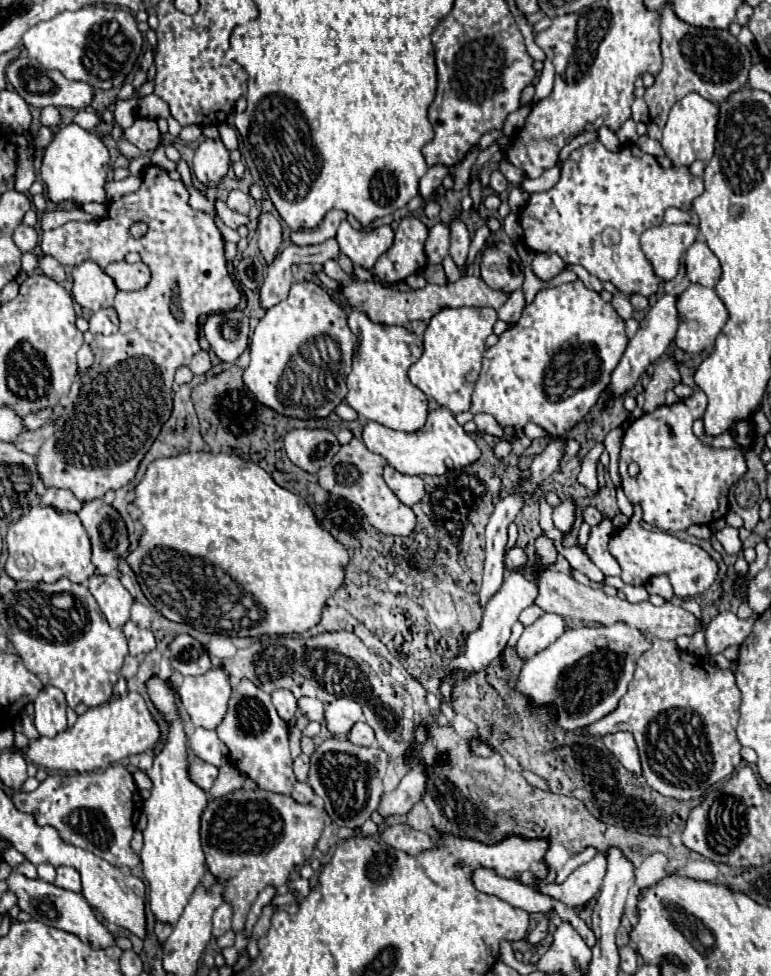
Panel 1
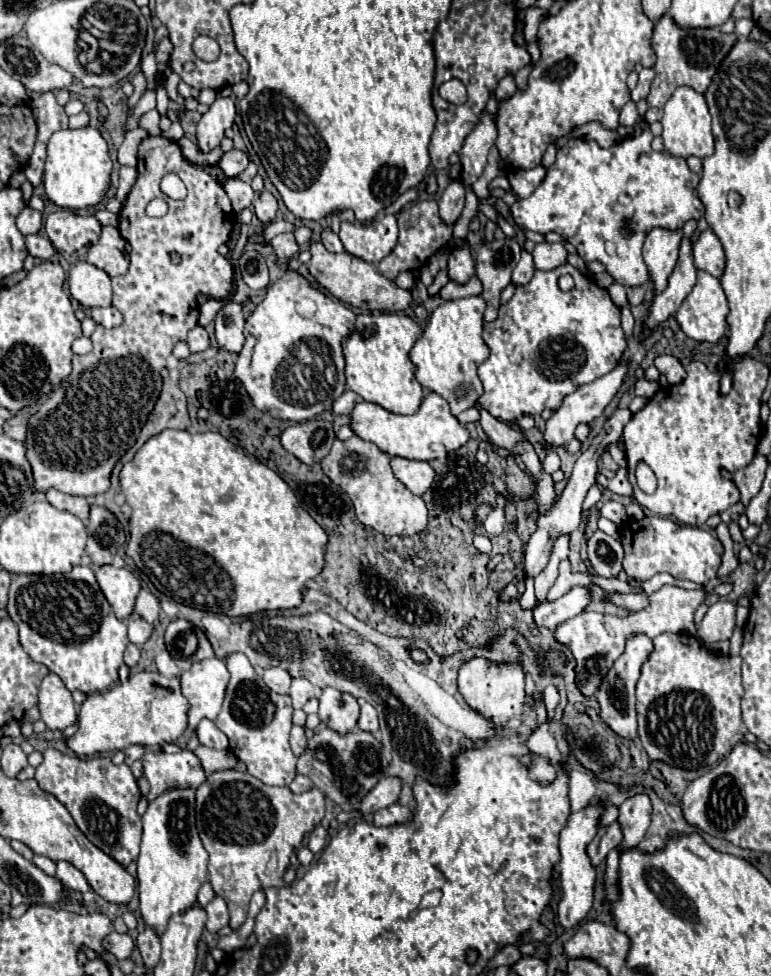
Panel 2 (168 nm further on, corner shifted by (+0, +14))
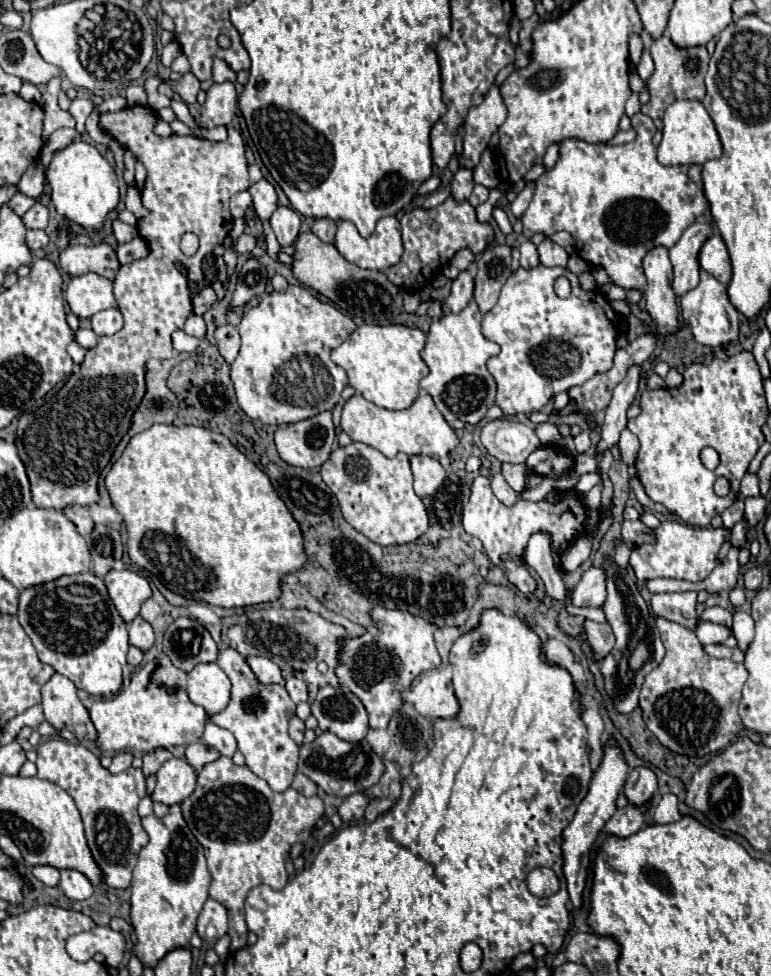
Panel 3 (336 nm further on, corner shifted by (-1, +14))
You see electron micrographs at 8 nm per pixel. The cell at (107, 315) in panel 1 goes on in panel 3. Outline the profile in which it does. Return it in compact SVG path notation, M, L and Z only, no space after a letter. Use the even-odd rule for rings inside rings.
M109 308L109 310L97 312L91 318L91 324L93 324L93 332L97 336L107 336L107 334L115 334L123 328L123 316L117 308Z

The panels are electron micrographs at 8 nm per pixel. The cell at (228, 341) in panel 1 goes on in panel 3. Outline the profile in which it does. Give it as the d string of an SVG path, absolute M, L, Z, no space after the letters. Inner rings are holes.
M223 324L215 330L215 344L225 358L227 364L231 364L239 354L239 332L231 324Z

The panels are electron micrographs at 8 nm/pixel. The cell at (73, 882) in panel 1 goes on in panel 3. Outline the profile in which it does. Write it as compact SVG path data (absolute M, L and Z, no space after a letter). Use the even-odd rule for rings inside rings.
M61 870L59 890L69 900L85 900L85 898L89 898L93 894L91 882L77 870Z

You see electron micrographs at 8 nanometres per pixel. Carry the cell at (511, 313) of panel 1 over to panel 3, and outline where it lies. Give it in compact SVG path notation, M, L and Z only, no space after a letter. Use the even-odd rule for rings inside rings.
M525 240L519 248L521 248L521 266L523 268L535 268L535 266L539 266L537 246L531 240Z

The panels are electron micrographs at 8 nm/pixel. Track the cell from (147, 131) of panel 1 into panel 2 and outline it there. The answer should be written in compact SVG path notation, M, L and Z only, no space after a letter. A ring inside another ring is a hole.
M150 110L150 112L146 112L146 114L140 116L138 126L144 128L148 132L148 136L160 136L162 130L158 128L158 122L160 122L160 114L156 110Z

